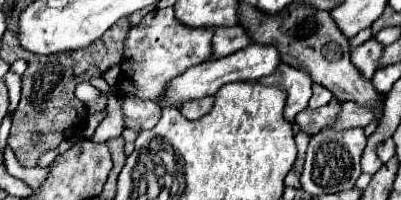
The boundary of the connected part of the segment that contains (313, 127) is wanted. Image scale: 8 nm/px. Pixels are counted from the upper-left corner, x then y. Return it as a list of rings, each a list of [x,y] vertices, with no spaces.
[[[334,98],[324,108],[316,108],[316,110],[306,108],[304,112],[300,112],[296,116],[296,124],[300,126],[302,132],[306,132],[308,136],[314,136],[316,132],[320,132],[320,128],[326,128],[326,126],[330,126],[330,124],[336,122],[336,116],[338,116],[336,112],[338,110],[340,110],[340,102]]]

